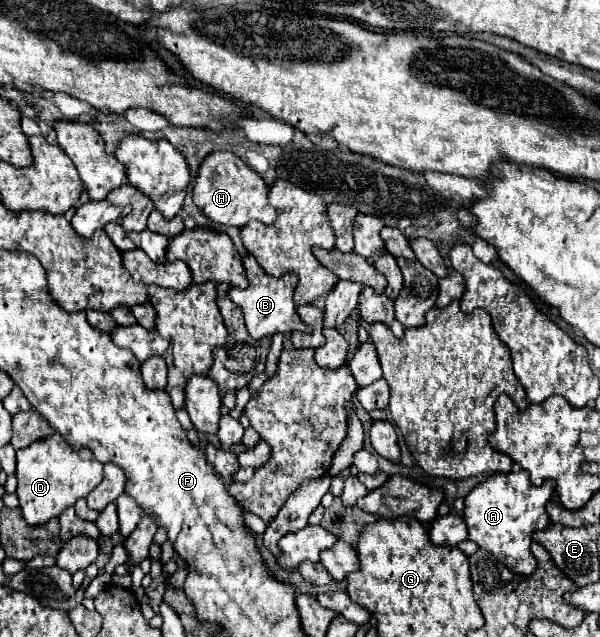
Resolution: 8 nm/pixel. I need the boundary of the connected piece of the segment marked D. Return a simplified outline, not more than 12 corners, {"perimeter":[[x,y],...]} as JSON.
{"perimeter":[[55,433],[17,451],[17,497],[45,525],[87,497],[103,465]]}

